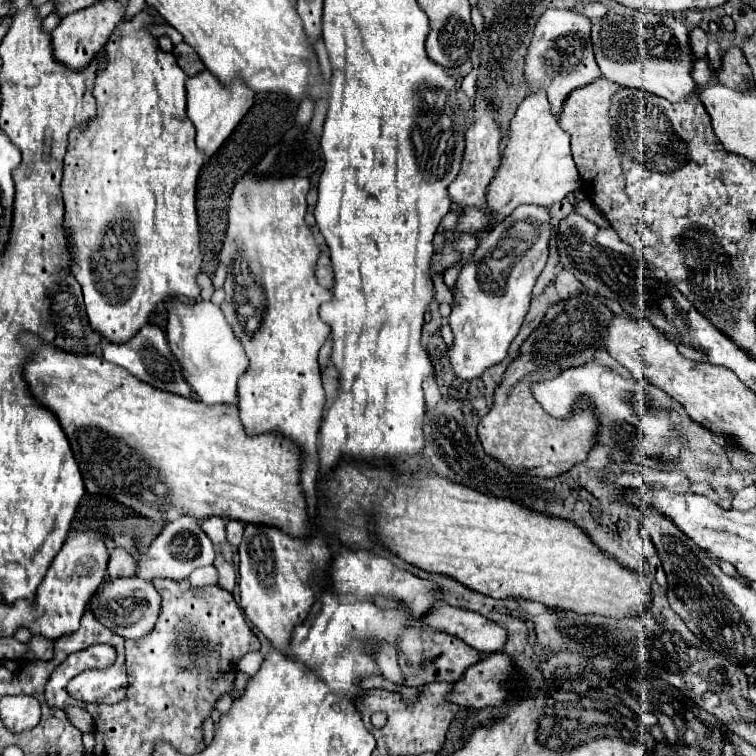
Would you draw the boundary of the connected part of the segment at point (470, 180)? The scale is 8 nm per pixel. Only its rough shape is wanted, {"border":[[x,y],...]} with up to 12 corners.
{"border":[[481,91],[463,167],[449,187],[461,209],[483,207],[501,131]]}

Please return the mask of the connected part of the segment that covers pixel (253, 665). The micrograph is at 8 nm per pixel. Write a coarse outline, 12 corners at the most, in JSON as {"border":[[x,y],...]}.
{"border":[[249,653],[239,661],[239,671],[255,675],[263,653]]}

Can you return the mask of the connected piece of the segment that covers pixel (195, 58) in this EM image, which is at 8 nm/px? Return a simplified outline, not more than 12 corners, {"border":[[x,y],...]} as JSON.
{"border":[[187,45],[173,47],[179,67],[187,75],[205,71],[199,55]]}

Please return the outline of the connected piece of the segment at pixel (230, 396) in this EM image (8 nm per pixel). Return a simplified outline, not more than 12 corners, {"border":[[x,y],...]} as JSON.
{"border":[[211,301],[167,303],[167,341],[207,405],[231,405],[247,367]]}

